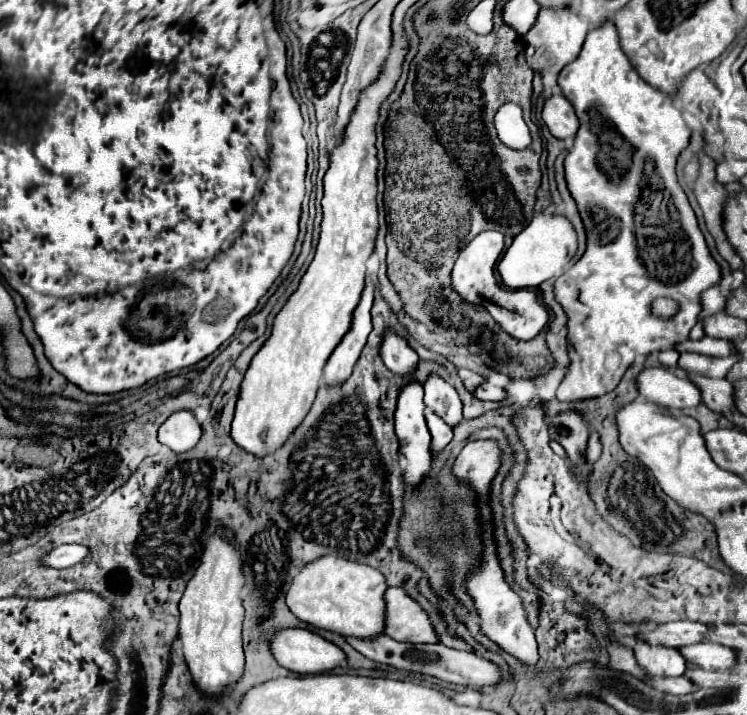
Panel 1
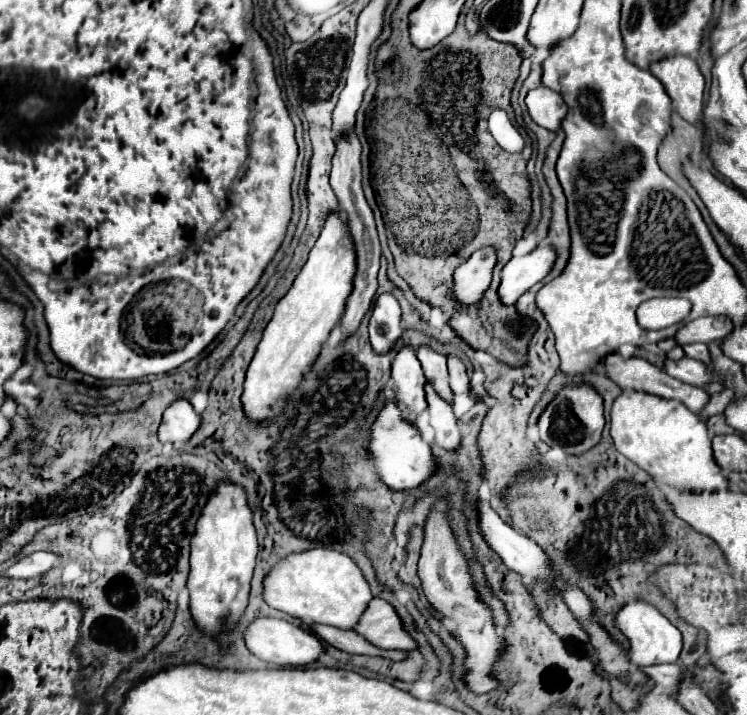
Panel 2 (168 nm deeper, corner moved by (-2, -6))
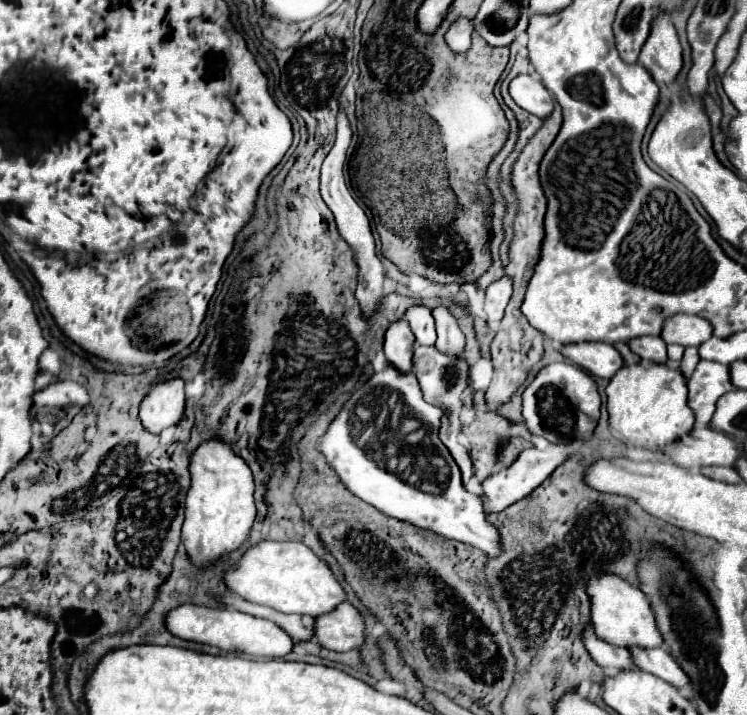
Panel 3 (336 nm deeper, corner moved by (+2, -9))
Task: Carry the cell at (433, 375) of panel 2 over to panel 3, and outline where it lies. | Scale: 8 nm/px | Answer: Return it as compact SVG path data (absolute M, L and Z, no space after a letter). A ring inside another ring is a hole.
M413 305L405 311L405 319L415 333L419 345L433 345L435 343L435 321L431 317L431 309L425 305Z

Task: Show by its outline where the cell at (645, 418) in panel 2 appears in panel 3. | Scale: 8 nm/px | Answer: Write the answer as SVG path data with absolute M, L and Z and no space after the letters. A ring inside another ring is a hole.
M625 365L621 367L615 377L611 377L609 385L605 387L607 393L607 411L609 411L609 425L617 429L629 445L647 449L647 451L663 451L663 447L681 435L689 433L695 425L693 411L687 405L687 379L679 369L671 369L669 365Z

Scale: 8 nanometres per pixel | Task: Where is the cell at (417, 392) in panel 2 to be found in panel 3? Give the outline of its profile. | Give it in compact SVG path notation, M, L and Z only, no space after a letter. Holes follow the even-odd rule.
M405 319L393 321L385 333L385 357L399 371L405 371L405 373L411 371L413 345L415 345L415 337L409 329L409 323Z

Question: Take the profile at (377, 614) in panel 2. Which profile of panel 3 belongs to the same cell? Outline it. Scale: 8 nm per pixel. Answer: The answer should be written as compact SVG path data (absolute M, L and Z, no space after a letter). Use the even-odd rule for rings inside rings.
M347 601L337 605L333 613L315 617L315 641L331 651L351 651L363 643L363 617Z

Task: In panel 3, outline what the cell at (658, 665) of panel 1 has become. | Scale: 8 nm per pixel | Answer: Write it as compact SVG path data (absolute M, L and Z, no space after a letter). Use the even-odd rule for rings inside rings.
M599 573L589 577L589 601L591 601L591 621L595 623L595 633L607 643L619 647L659 647L663 645L661 633L657 629L655 617L649 609L647 597L633 585L629 585L623 577L613 573Z

